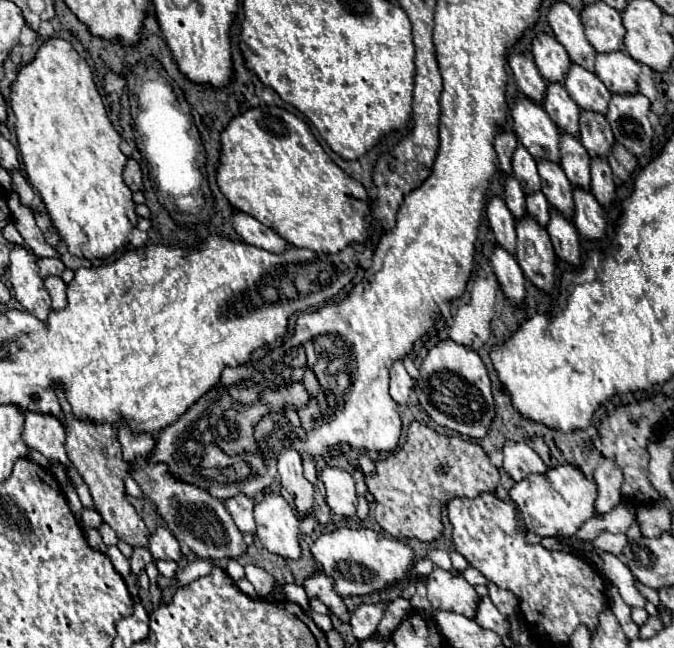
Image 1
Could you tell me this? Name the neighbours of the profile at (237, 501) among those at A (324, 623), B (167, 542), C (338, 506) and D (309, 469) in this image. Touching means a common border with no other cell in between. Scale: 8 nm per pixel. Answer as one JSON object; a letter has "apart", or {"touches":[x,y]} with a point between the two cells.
{"A":"apart","B":"apart","C":"apart","D":"apart"}

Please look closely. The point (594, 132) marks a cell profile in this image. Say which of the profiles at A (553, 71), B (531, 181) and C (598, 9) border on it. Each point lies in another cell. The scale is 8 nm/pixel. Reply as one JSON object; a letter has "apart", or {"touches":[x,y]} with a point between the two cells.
{"A":"apart","B":"apart","C":"apart"}

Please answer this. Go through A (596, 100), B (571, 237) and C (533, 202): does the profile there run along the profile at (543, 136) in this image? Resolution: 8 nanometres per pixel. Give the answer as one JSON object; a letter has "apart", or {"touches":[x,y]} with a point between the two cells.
{"A":"apart","B":"apart","C":"apart"}

